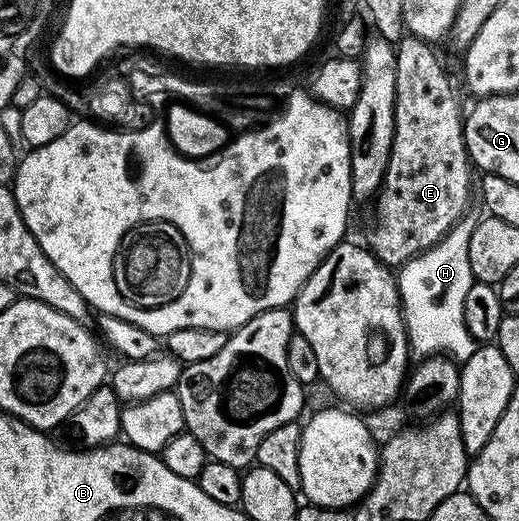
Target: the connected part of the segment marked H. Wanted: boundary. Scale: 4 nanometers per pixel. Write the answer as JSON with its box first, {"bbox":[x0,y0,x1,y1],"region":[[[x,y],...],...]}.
{"bbox":[399,213,477,361],"region":[[[465,213],[433,247],[399,268],[400,309],[413,356],[446,355],[463,361],[477,349],[476,340],[470,337],[464,324],[462,309],[462,301],[466,301],[466,292],[474,281],[470,269],[470,233],[474,233],[477,222],[477,216]]]}

